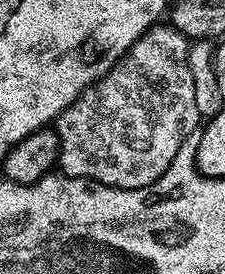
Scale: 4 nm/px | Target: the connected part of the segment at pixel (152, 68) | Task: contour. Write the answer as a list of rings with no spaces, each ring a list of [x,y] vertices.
[[[154,26],[101,79],[87,87],[54,121],[54,130],[60,138],[59,170],[70,177],[92,179],[127,191],[156,183],[166,173],[170,161],[174,161],[174,153],[182,149],[182,141],[196,135],[202,123],[194,101],[189,46],[190,41],[175,27]]]

